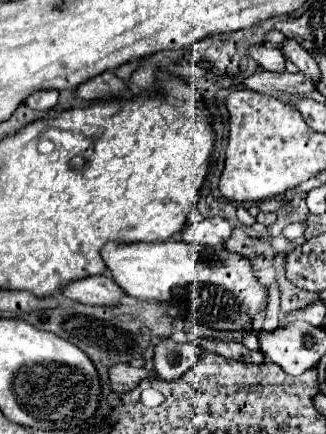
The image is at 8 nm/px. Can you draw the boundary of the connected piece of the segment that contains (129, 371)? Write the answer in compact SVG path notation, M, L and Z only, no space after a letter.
M117 364L111 368L109 372L109 386L113 392L129 392L129 388L133 388L141 378L151 376L149 372L145 372L143 368L133 368L129 364Z

